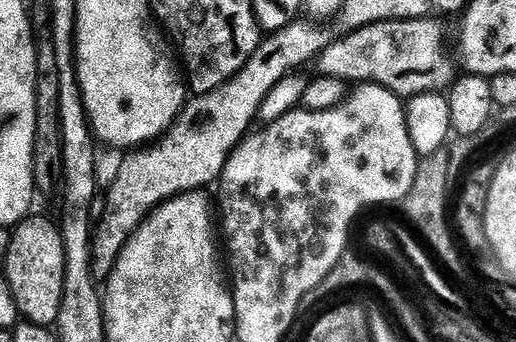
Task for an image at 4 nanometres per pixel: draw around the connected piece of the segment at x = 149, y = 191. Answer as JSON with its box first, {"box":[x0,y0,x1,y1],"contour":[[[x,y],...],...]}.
{"box":[90,22,332,281],"contour":[[[293,22],[278,32],[269,33],[265,39],[267,40],[258,49],[255,47],[251,51],[248,62],[235,71],[227,84],[222,84],[216,90],[203,96],[195,95],[187,99],[181,114],[161,136],[123,155],[126,157],[123,158],[122,165],[119,166],[118,173],[115,174],[114,181],[110,184],[110,193],[106,196],[106,209],[103,210],[102,217],[97,217],[92,228],[90,270],[95,281],[109,280],[118,261],[118,255],[122,253],[122,248],[128,242],[128,238],[159,204],[163,204],[164,201],[174,196],[180,196],[183,192],[209,189],[209,184],[213,180],[215,183],[221,177],[228,158],[234,152],[234,147],[241,142],[243,136],[251,131],[250,123],[253,120],[255,122],[266,95],[277,83],[297,73],[301,69],[298,68],[301,64],[306,64],[309,60],[310,63],[317,61],[322,51],[332,42],[332,36],[329,36],[324,29],[317,28],[314,24],[299,24],[299,22]]]}

